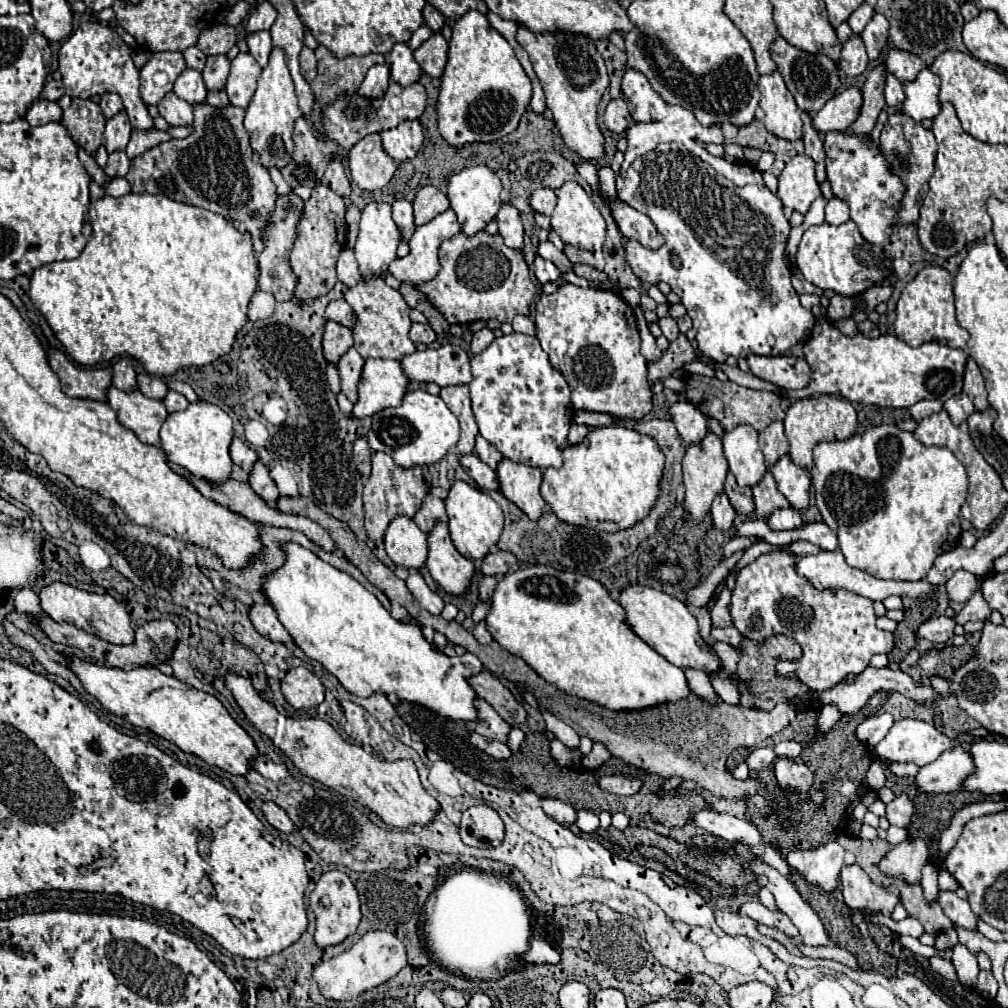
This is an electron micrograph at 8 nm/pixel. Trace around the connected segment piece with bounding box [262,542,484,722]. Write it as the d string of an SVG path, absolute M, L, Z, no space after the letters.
M294 542L284 544L284 550L286 550L286 564L278 572L268 576L262 590L268 602L278 612L278 620L282 622L282 626L288 630L296 646L302 648L308 658L318 660L330 674L334 674L340 680L340 684L348 692L356 696L370 696L376 692L398 694L400 700L420 704L450 720L462 720L462 722L478 720L478 712L474 708L476 692L470 688L468 678L480 674L484 666L474 654L466 652L464 656L446 656L422 636L418 624L404 624L394 620L390 612L378 602L378 598L370 594L350 574L330 566L328 562L320 560L314 552Z

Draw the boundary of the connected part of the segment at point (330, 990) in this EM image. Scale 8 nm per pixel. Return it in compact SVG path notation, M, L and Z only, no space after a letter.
M366 932L350 950L342 952L336 958L324 960L314 968L312 978L316 980L320 994L328 1000L350 1000L356 998L390 978L394 978L406 966L406 948L404 944L390 932Z

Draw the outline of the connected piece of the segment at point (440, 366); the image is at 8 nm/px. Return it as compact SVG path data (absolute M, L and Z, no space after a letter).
M444 344L438 350L422 350L402 358L402 368L410 380L434 382L440 388L470 384L470 358L454 344Z

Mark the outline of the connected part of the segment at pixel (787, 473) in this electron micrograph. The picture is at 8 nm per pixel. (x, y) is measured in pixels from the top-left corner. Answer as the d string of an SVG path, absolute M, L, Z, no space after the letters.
M782 456L774 466L768 468L776 480L778 492L790 502L798 512L804 512L810 504L810 476L806 470L798 468L790 456Z

